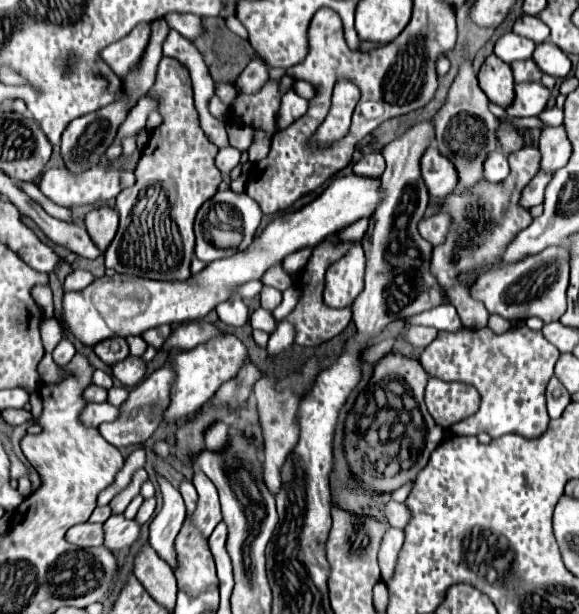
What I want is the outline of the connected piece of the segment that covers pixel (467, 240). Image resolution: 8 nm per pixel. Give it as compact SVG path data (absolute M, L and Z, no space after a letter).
M526 146L508 156L510 162L510 178L502 184L474 184L470 192L452 192L440 202L440 212L450 212L454 216L454 224L450 224L450 232L442 246L434 248L430 270L438 278L440 286L446 290L448 302L458 310L462 324L466 328L484 328L488 322L488 312L482 302L470 296L468 288L458 288L458 276L462 272L470 272L470 268L478 268L478 264L486 264L486 260L498 260L502 256L502 248L514 240L514 236L532 224L532 216L526 208L518 206L522 196L522 188L536 176L540 170L541 154L538 148Z

